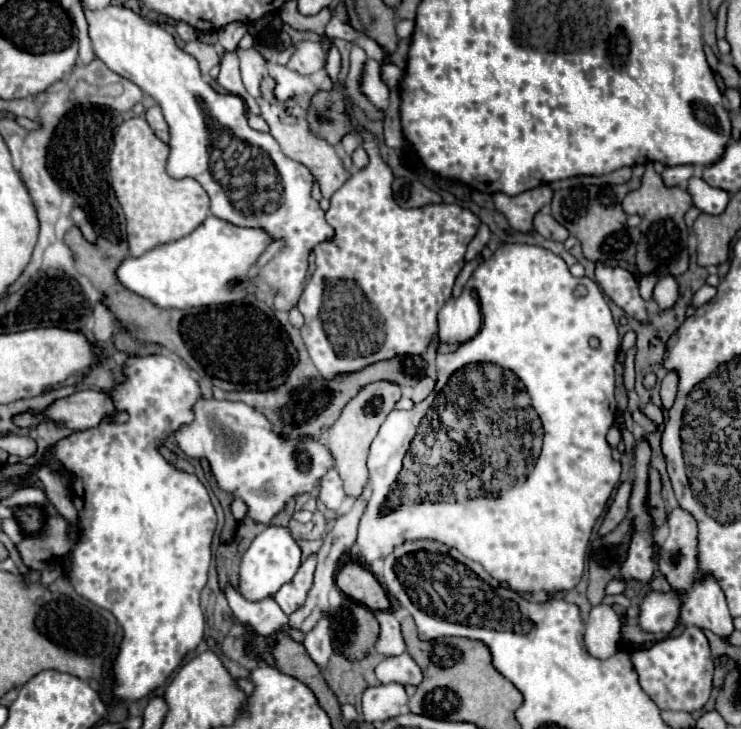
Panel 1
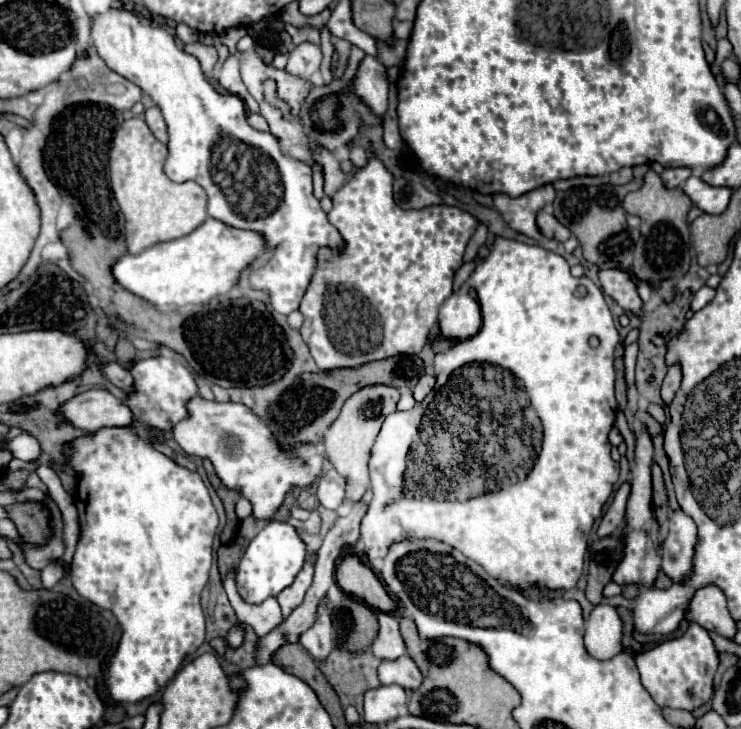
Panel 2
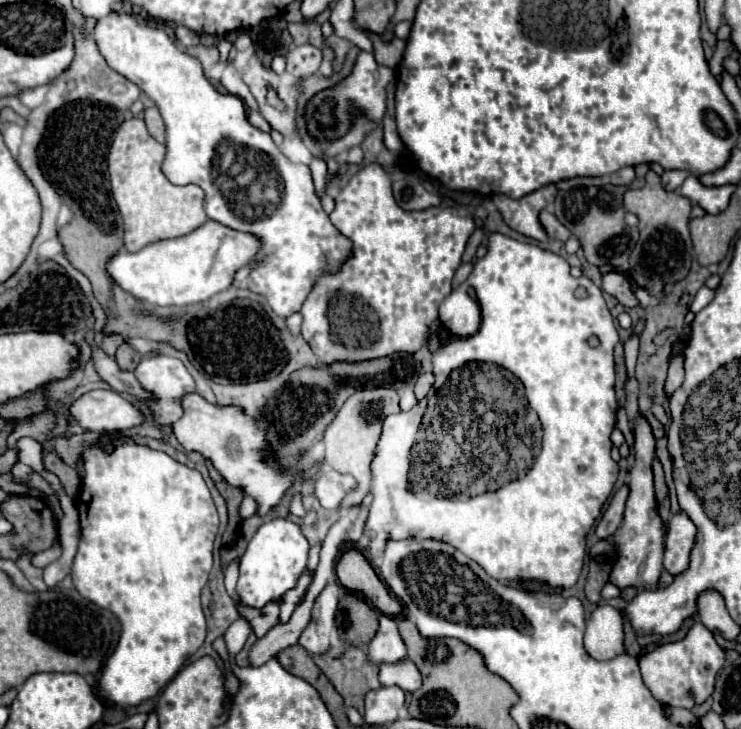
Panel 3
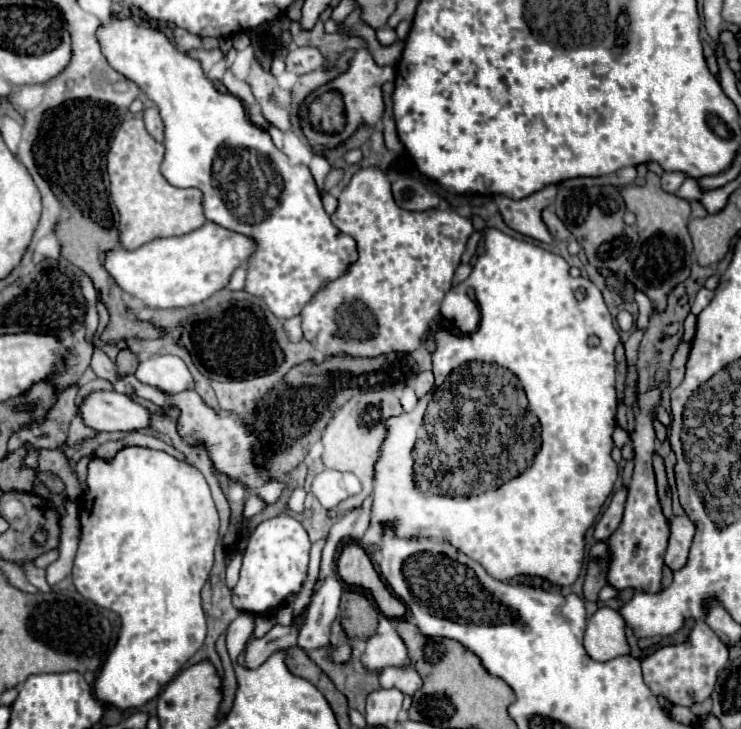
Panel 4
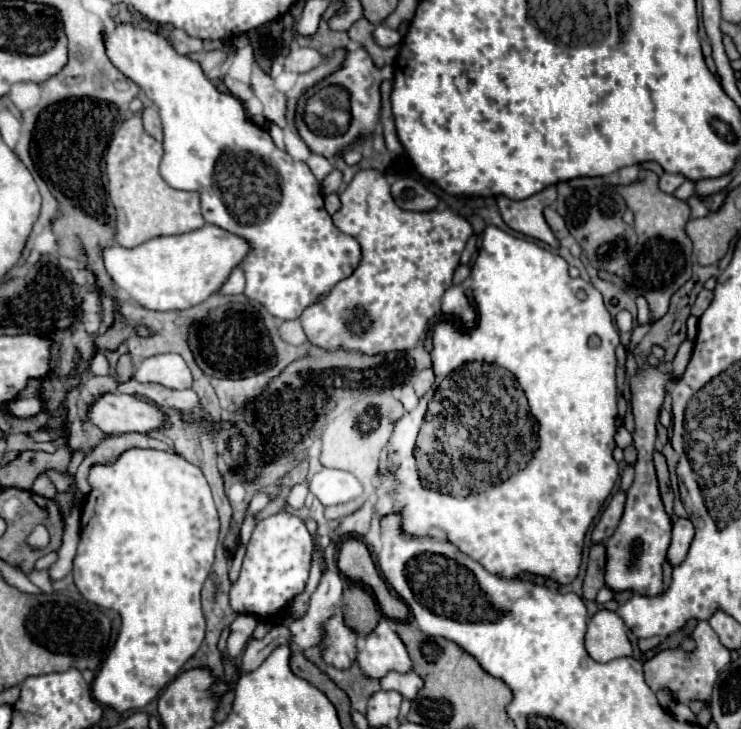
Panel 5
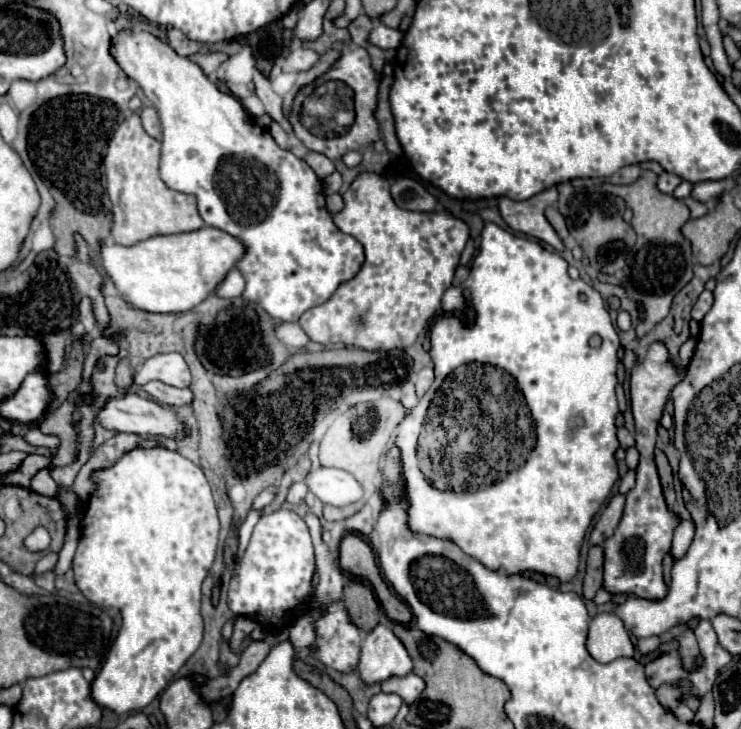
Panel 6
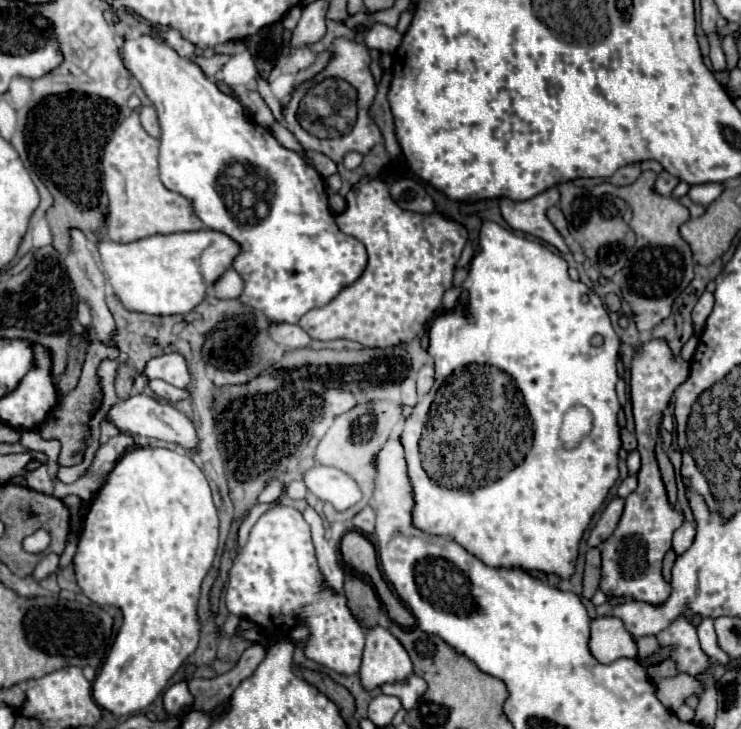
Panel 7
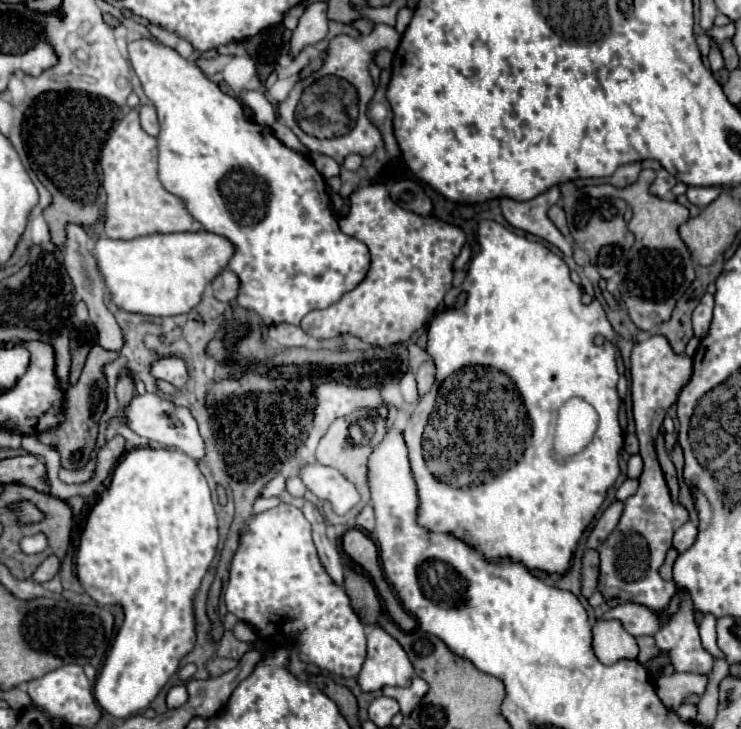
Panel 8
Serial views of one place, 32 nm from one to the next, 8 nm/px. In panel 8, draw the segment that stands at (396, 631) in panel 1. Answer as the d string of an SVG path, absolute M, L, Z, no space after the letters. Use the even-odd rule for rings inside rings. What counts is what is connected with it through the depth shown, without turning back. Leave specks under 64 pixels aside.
M376 626L368 634L368 656L356 678L360 690L376 692L384 686L410 686L412 676L414 668L402 646Z

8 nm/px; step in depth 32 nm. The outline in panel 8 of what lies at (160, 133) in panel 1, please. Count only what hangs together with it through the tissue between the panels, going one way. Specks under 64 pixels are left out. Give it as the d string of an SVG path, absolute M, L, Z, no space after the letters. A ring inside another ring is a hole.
M140 106L140 124L150 136L158 136L158 118L156 118L156 108L154 106Z

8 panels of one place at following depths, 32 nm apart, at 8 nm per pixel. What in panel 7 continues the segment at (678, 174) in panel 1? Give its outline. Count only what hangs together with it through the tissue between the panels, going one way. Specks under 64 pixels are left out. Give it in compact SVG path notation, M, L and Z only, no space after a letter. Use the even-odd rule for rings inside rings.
M662 170L662 172L658 174L658 180L656 180L656 184L654 184L654 190L656 190L660 196L666 196L666 194L670 194L670 192L674 190L676 184L678 184L678 178Z

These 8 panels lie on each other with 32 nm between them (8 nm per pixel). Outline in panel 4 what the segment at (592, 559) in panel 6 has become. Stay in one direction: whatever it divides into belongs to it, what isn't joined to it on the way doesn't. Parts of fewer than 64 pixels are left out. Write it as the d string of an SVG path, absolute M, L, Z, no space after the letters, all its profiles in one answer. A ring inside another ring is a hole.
M596 542L590 548L590 562L584 580L584 598L596 602L600 588L606 584L606 572L610 564L610 552L604 542Z

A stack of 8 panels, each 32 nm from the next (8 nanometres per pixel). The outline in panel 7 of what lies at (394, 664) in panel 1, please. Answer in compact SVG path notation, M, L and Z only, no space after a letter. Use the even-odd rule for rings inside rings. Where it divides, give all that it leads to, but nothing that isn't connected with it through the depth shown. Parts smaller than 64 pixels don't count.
M410 676L404 684L384 684L382 692L388 696L396 696L402 702L404 710L410 710L412 706L416 706L418 698L424 694L424 690L428 688L428 684L418 678L418 676Z

